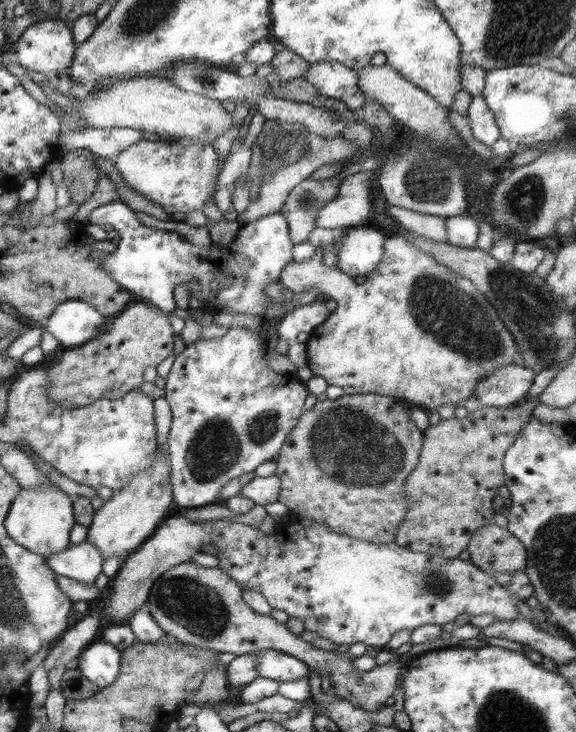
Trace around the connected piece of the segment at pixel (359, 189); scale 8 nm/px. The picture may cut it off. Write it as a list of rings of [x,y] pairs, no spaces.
[[[362,170],[346,176],[334,200],[322,206],[316,215],[316,227],[341,230],[358,227],[367,221],[373,200],[379,195],[377,172]]]

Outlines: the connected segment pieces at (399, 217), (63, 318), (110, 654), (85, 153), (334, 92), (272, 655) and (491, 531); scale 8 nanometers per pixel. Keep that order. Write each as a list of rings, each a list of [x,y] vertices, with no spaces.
[[[388,203],[388,214],[394,216],[395,221],[406,230],[436,242],[446,243],[446,226],[444,226],[446,218],[417,213],[390,203]]]
[[[67,300],[59,304],[45,320],[45,328],[65,349],[79,347],[108,331],[113,316],[106,317],[96,306],[84,300]]]
[[[101,636],[89,643],[77,658],[76,669],[99,687],[112,684],[120,674],[122,651]]]
[[[84,148],[63,152],[61,158],[63,179],[72,191],[71,202],[84,203],[98,187],[102,172],[94,162],[94,154]]]
[[[330,61],[310,63],[302,78],[308,80],[318,92],[342,102],[348,109],[355,111],[367,102],[366,94],[358,90],[358,72],[343,64]]]
[[[262,649],[255,652],[256,670],[262,678],[278,682],[292,682],[308,677],[308,665],[288,653],[272,649]]]
[[[495,523],[478,528],[466,550],[470,552],[469,561],[490,575],[523,571],[527,565],[524,545],[507,528]]]

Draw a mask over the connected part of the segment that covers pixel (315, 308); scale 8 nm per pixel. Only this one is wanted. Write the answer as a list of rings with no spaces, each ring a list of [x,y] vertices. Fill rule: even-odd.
[[[321,298],[286,313],[275,330],[279,338],[284,338],[288,344],[292,344],[294,336],[302,332],[311,333],[326,320],[328,315],[330,315],[330,308],[326,308],[325,300]]]

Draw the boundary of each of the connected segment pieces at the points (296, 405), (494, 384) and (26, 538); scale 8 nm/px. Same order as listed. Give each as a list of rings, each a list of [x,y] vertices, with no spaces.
[[[246,327],[231,328],[224,336],[216,337],[210,340],[196,340],[193,343],[186,345],[186,348],[176,358],[166,378],[166,387],[164,388],[164,398],[169,402],[172,412],[172,424],[168,431],[167,450],[169,454],[169,463],[171,464],[171,484],[173,489],[174,501],[180,507],[188,509],[196,508],[201,505],[210,505],[216,498],[219,497],[220,490],[232,480],[239,478],[245,473],[250,473],[255,470],[260,464],[275,461],[282,446],[285,444],[290,431],[298,423],[300,416],[304,412],[304,401],[309,392],[306,385],[292,380],[292,377],[287,374],[278,374],[274,372],[262,352],[262,342],[260,337],[256,339],[254,331],[250,331]]]
[[[506,364],[474,386],[472,397],[484,407],[506,408],[521,404],[537,373],[519,364]]]
[[[47,482],[41,490],[20,490],[12,501],[5,519],[5,530],[8,535],[24,548],[44,558],[60,553],[71,546],[70,532],[75,524],[74,500],[62,492],[52,482]]]

